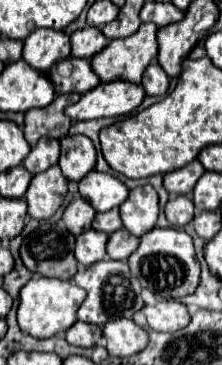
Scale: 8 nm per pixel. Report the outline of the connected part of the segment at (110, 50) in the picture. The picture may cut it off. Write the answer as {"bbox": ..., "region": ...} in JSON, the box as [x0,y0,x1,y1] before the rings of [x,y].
{"bbox":[91,24,157,84],"region":[[[141,24],[129,38],[117,38],[109,42],[97,56],[91,58],[93,72],[101,82],[129,80],[141,84],[145,68],[157,58],[157,26]]]}

